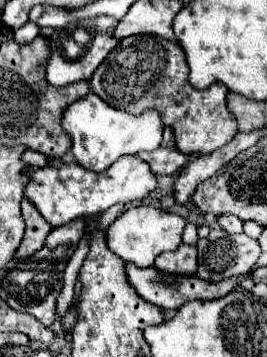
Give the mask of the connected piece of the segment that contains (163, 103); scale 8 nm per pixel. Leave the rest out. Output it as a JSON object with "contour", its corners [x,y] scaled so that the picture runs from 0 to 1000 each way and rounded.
{"contour":[[[491,98],[401,154],[401,165],[348,204],[341,255],[393,289],[528,322],[543,305],[596,311],[618,350],[648,356],[655,401],[693,434],[790,429],[858,401],[888,373],[888,339],[850,305],[850,244],[835,232],[783,249],[730,249],[708,238],[708,188],[678,126],[633,120],[588,98]]]}

